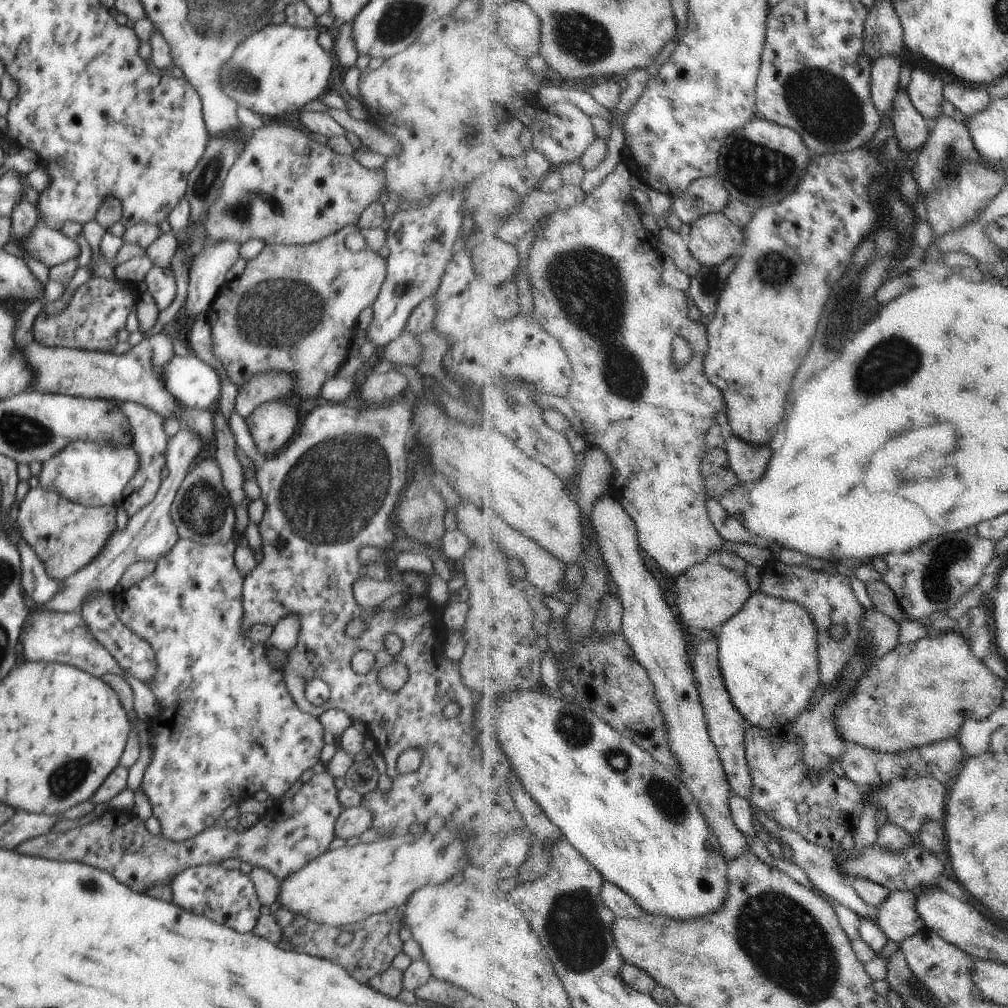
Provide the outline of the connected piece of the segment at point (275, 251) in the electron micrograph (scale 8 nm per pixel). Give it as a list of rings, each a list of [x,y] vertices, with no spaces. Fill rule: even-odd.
[[[345,226],[338,232],[334,232],[334,234],[318,242],[304,246],[268,244],[255,258],[247,260],[246,268],[241,276],[225,282],[219,292],[216,293],[211,308],[207,311],[207,319],[211,328],[212,352],[220,360],[220,364],[226,370],[226,374],[230,376],[230,382],[236,388],[242,388],[244,382],[250,378],[250,374],[255,374],[256,372],[286,372],[286,374],[294,376],[294,394],[296,396],[300,396],[300,398],[316,398],[320,394],[320,388],[324,386],[324,382],[336,377],[338,369],[349,357],[349,347],[354,342],[353,335],[358,327],[360,313],[365,308],[370,307],[376,300],[387,274],[387,259],[380,256],[380,254],[369,248],[353,251],[346,247],[346,236],[353,234],[357,229],[357,226]]]

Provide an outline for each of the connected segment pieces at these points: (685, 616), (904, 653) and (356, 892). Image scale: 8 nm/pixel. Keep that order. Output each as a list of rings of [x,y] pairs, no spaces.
[[[705,562],[699,564],[686,572],[686,576],[682,576],[676,581],[679,589],[678,606],[681,611],[683,622],[697,632],[699,630],[712,630],[720,634],[726,624],[738,616],[746,604],[753,598],[754,592],[750,588],[750,582],[744,574],[740,574],[721,563],[712,564]]]
[[[957,630],[944,631],[938,638],[928,636],[914,644],[900,644],[884,660],[874,664],[866,680],[858,684],[854,696],[850,696],[850,700],[846,700],[842,708],[838,708],[838,728],[850,743],[866,746],[874,751],[913,751],[915,748],[956,737],[966,723],[966,718],[972,718],[976,722],[984,720],[1000,706],[1000,690],[1004,690],[1004,680],[1000,680],[972,656],[965,637]]]
[[[447,825],[435,834],[425,832],[419,838],[402,834],[371,843],[360,841],[354,846],[326,851],[302,870],[290,874],[290,878],[284,878],[277,901],[292,914],[302,914],[318,924],[350,925],[386,911],[401,911],[420,886],[442,884],[450,876],[462,879],[458,868],[464,862],[464,844]]]

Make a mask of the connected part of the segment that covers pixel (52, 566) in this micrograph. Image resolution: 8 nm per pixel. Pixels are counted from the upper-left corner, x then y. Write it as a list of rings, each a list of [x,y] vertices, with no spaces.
[[[40,485],[30,489],[20,502],[17,524],[22,540],[36,552],[40,562],[44,564],[46,574],[55,581],[62,581],[82,568],[86,568],[104,548],[106,540],[114,534],[116,530],[116,506],[87,507],[83,504],[66,500],[57,492],[44,490]]]

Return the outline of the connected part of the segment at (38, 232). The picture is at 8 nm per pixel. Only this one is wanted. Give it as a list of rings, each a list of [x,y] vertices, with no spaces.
[[[41,223],[36,225],[36,228],[32,228],[32,232],[24,238],[22,244],[16,245],[11,240],[8,249],[19,254],[26,253],[40,260],[48,268],[77,259],[81,252],[76,240]]]

